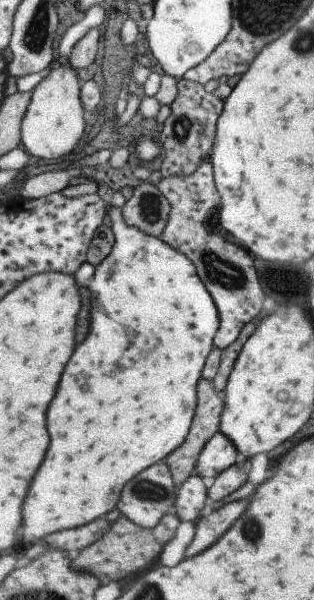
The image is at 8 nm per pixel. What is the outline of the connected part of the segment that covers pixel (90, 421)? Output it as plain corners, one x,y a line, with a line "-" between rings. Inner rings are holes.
109,206
109,222
115,232
115,245
110,256
100,266
95,267
92,294
92,330
90,336
78,346
70,366
66,366
66,374
62,376
62,386
58,388
58,398
54,398
50,406
50,454
46,454
46,466
38,470
38,478
34,478
34,490
30,490
30,498
26,500
26,518
21,526
20,543
33,545
58,531
70,530
88,524
117,508
124,486
152,465
164,462
177,448
180,448
189,437
193,428
193,420
198,408
198,389
203,378
203,370
209,360
209,354
215,347
215,337
221,328
221,314
217,303
205,282
198,276
195,264
184,253
172,248
161,237
147,235
138,227
130,226
123,217
123,207

